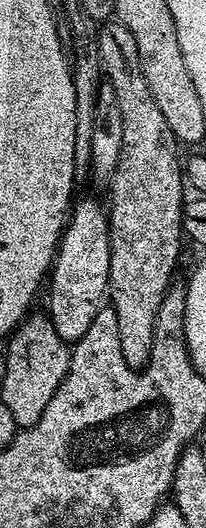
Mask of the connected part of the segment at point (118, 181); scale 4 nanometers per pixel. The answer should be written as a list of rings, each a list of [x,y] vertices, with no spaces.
[[[108,19],[98,26],[95,42],[99,48],[99,63],[106,84],[111,85],[113,87],[113,95],[117,95],[117,108],[121,110],[122,124],[121,159],[117,159],[115,173],[109,182],[109,188],[111,188],[111,205],[109,204],[109,212],[107,214],[107,222],[109,223],[109,279],[107,280],[109,305],[117,315],[117,331],[121,339],[121,355],[125,359],[125,363],[130,369],[142,370],[143,366],[147,364],[147,360],[151,358],[151,348],[155,346],[157,315],[161,311],[161,303],[167,298],[167,290],[173,284],[171,276],[174,275],[175,264],[179,261],[179,252],[182,251],[183,245],[185,246],[185,234],[183,232],[185,173],[181,168],[181,157],[179,161],[179,153],[175,150],[177,142],[173,131],[169,131],[169,123],[165,123],[165,115],[161,115],[161,110],[158,109],[157,103],[153,99],[153,91],[149,91],[149,83],[145,83],[145,71],[141,71],[141,55],[137,51],[137,42],[133,39],[133,31],[129,31],[129,27],[125,27],[117,19]]]

